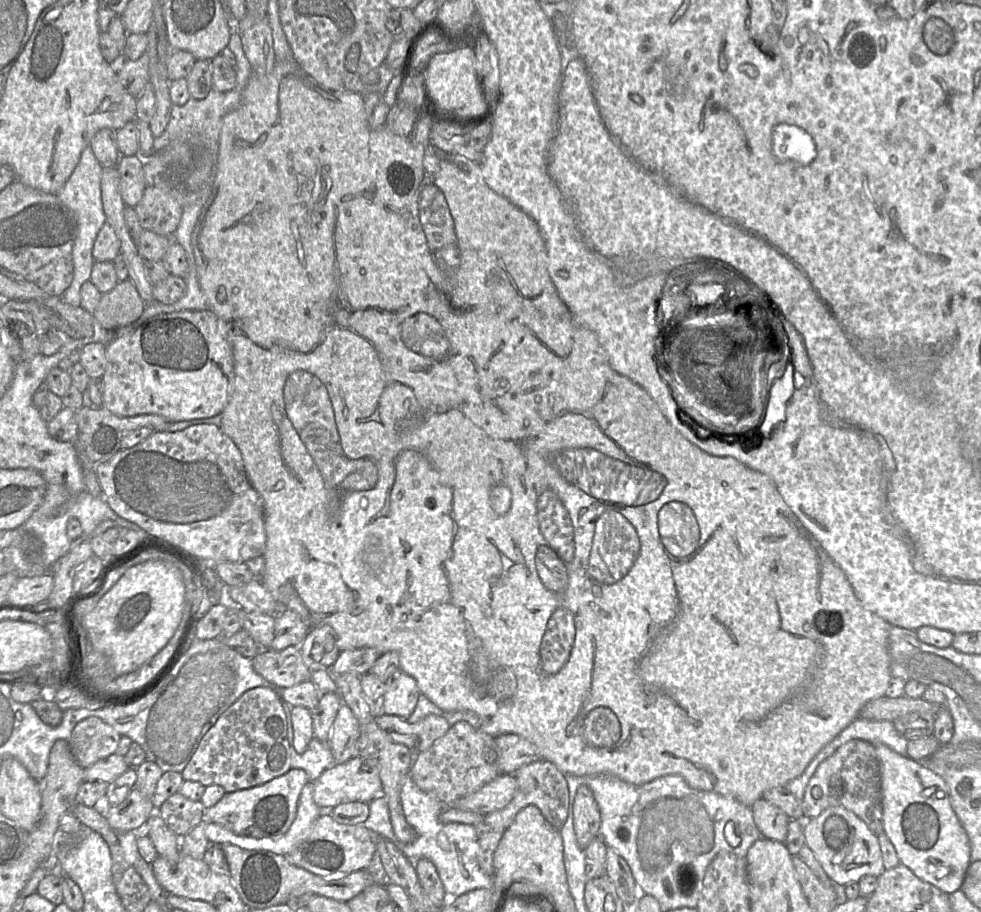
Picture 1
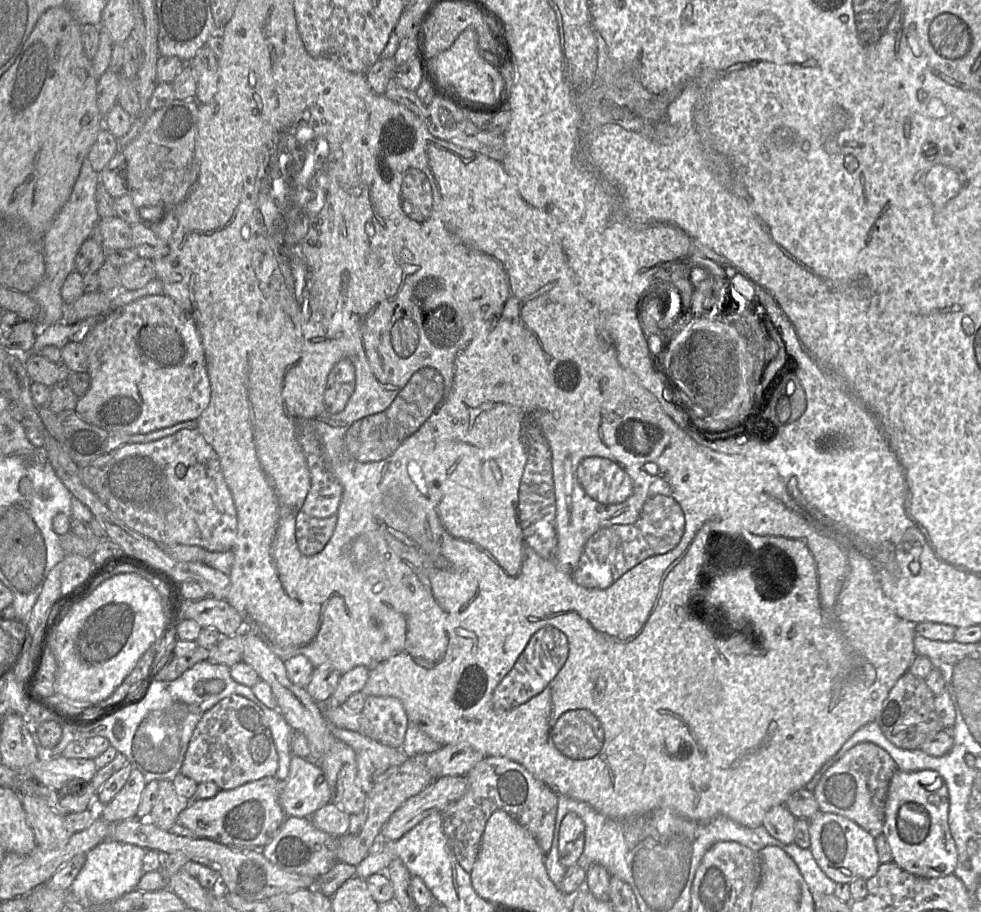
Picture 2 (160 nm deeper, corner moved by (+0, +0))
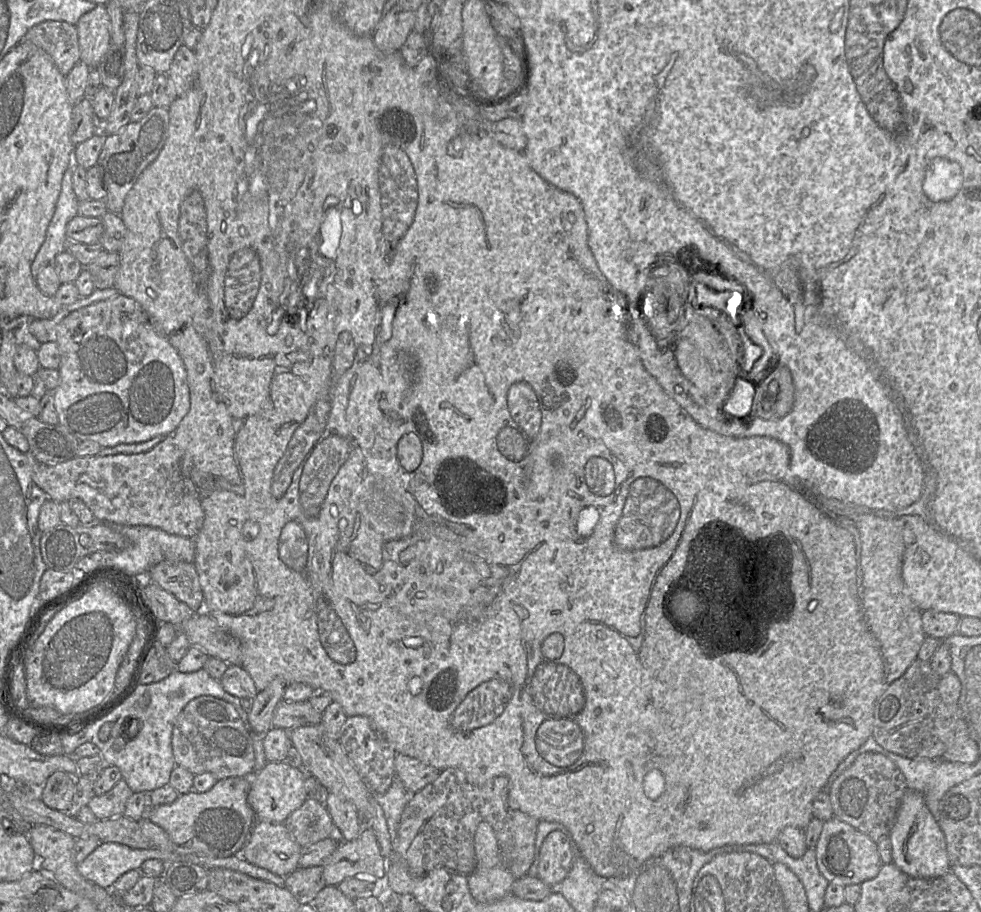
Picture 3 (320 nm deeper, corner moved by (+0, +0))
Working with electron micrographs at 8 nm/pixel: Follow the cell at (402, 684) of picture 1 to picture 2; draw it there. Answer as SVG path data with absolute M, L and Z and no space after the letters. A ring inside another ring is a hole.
M367 697L359 714L359 722L363 735L385 746L402 748L408 718L398 698Z

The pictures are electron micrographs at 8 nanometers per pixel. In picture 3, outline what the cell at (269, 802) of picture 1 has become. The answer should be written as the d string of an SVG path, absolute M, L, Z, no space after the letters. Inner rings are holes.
M249 777L219 779L208 791L180 795L173 803L149 808L145 818L161 827L168 835L175 852L215 857L240 855L257 821L247 802Z

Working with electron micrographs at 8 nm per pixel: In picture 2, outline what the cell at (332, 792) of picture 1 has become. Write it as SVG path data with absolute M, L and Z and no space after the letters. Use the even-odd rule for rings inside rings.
M292 756L289 773L286 779L282 781L279 794L279 803L286 817L309 818L330 800L330 787L320 764L309 758Z

